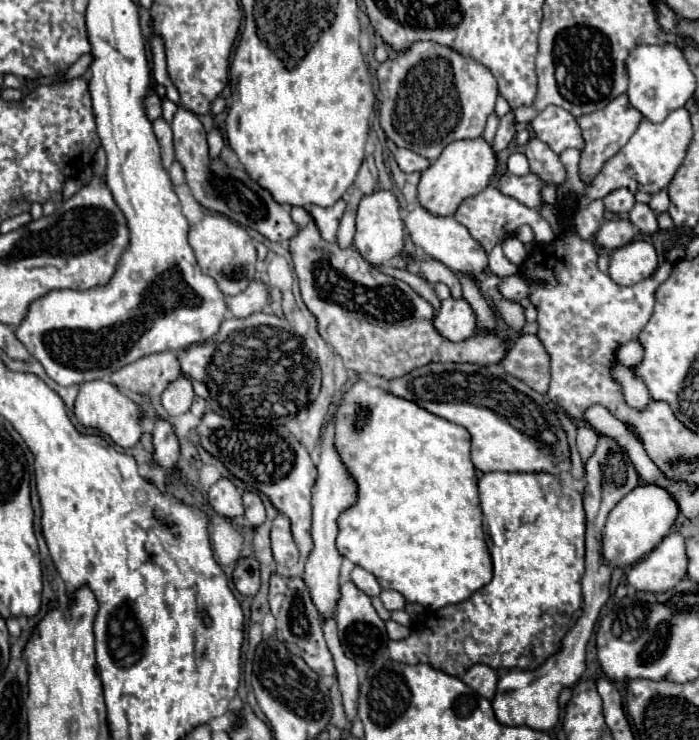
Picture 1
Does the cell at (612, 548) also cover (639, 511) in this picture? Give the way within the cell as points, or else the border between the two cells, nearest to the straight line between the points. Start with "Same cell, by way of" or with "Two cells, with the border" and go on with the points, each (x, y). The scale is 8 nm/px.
Same cell, by way of (619, 530)

